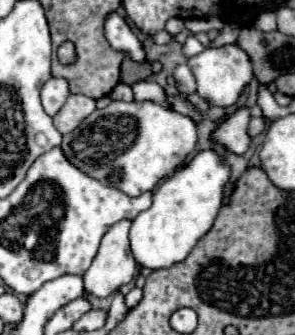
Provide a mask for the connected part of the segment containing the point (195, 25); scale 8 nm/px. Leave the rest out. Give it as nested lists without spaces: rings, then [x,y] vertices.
[[[187,19],[185,27],[191,33],[199,33],[199,31],[211,31],[211,29],[223,29],[223,21],[221,19]]]

